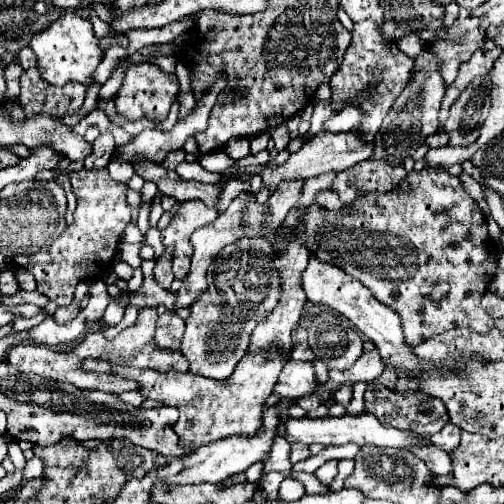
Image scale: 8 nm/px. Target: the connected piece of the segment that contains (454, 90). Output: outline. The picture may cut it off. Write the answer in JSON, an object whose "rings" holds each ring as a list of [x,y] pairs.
{"rings":[[[502,49],[476,51],[476,53],[470,57],[470,61],[462,63],[462,67],[460,67],[460,73],[458,73],[456,81],[448,85],[446,95],[444,95],[444,99],[442,99],[442,109],[440,109],[440,127],[442,127],[442,123],[444,123],[444,121],[446,121],[446,117],[448,117],[448,107],[450,107],[450,105],[460,97],[460,93],[468,87],[468,83],[472,81],[472,77],[488,73],[488,71],[490,71],[490,67],[492,67],[492,63],[498,59],[498,55],[500,55],[500,53],[502,53]]]}

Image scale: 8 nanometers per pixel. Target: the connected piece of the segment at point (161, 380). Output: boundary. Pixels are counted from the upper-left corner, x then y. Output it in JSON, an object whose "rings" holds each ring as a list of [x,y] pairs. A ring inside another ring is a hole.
{"rings":[[[276,341],[274,349],[266,347],[260,353],[246,353],[234,373],[226,379],[208,379],[192,373],[158,373],[150,369],[138,367],[118,367],[116,373],[126,379],[136,379],[142,385],[142,395],[146,399],[154,399],[164,405],[174,405],[179,411],[179,419],[174,426],[178,435],[186,435],[186,443],[190,437],[196,437],[200,445],[212,443],[220,437],[228,437],[230,433],[252,435],[262,427],[262,407],[264,401],[272,395],[274,385],[278,381],[280,367],[290,359],[290,353],[282,351],[282,343]]]}

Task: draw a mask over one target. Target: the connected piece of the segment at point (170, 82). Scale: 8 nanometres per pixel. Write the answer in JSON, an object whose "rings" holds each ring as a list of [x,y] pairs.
{"rings":[[[134,63],[128,67],[122,87],[116,95],[116,111],[124,115],[128,121],[136,121],[142,117],[152,121],[162,121],[168,117],[170,105],[178,99],[178,91],[180,87],[178,87],[176,75],[162,71],[154,63]]]}

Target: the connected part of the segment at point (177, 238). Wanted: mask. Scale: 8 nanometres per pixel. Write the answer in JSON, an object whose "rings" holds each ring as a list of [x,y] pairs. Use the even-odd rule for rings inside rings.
{"rings":[[[182,203],[178,213],[172,217],[170,225],[162,229],[162,241],[164,245],[174,245],[174,261],[172,261],[172,271],[176,279],[184,279],[190,269],[190,259],[192,259],[192,243],[190,235],[208,223],[212,223],[218,217],[216,209],[206,207],[204,203]]]}

